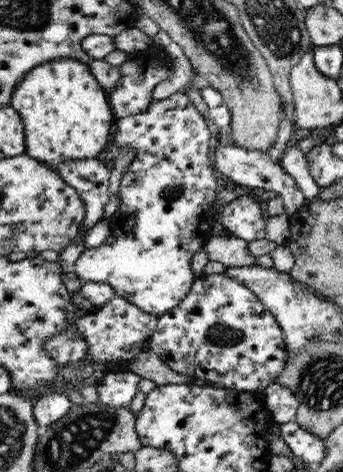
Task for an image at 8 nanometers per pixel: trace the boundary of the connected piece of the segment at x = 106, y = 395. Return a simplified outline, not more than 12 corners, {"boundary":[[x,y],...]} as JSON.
{"boundary":[[107,371],[96,386],[99,402],[129,407],[141,376]]}

